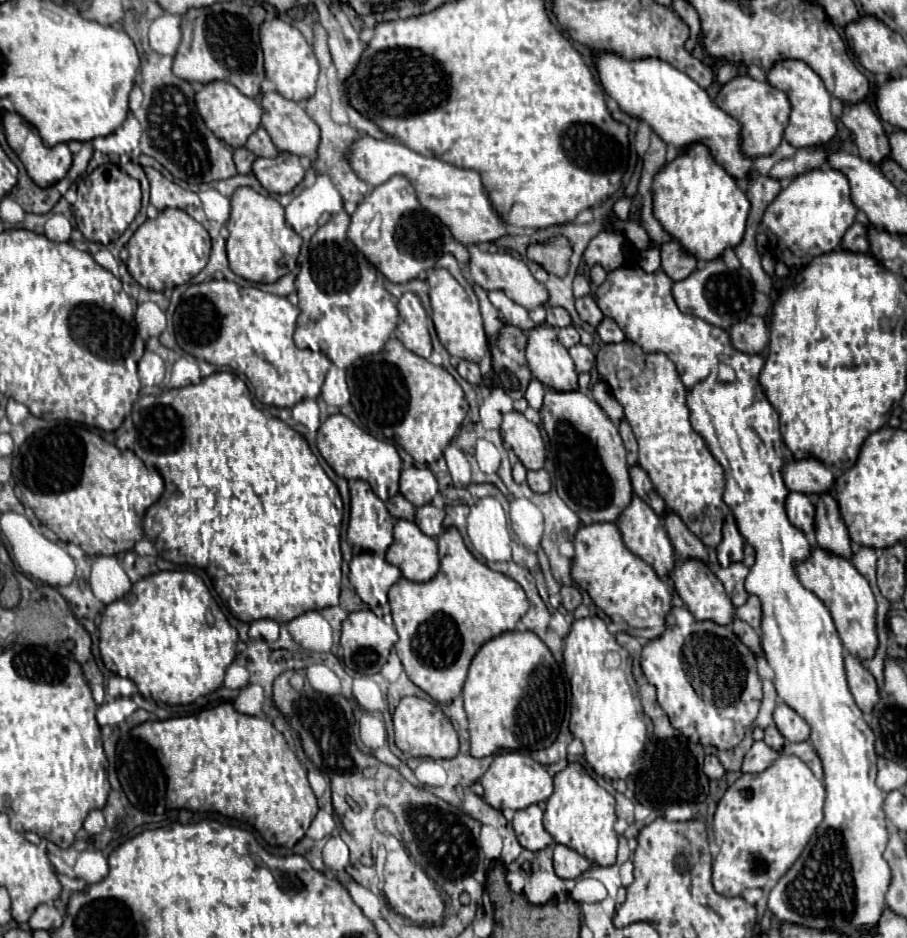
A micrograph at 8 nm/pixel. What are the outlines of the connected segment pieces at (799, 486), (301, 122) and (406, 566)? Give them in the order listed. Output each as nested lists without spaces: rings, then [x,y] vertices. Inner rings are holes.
[[[794,459],[784,465],[784,481],[790,491],[798,491],[804,495],[820,495],[832,491],[836,479],[834,473],[824,467],[818,459]]]
[[[268,91],[268,93],[262,93],[262,109],[264,109],[262,127],[268,131],[278,151],[288,151],[294,155],[316,159],[316,149],[320,143],[320,129],[296,101],[288,101],[280,93]]]
[[[396,521],[394,543],[386,551],[386,559],[396,565],[410,581],[430,581],[438,569],[436,539],[424,535],[412,521]]]

